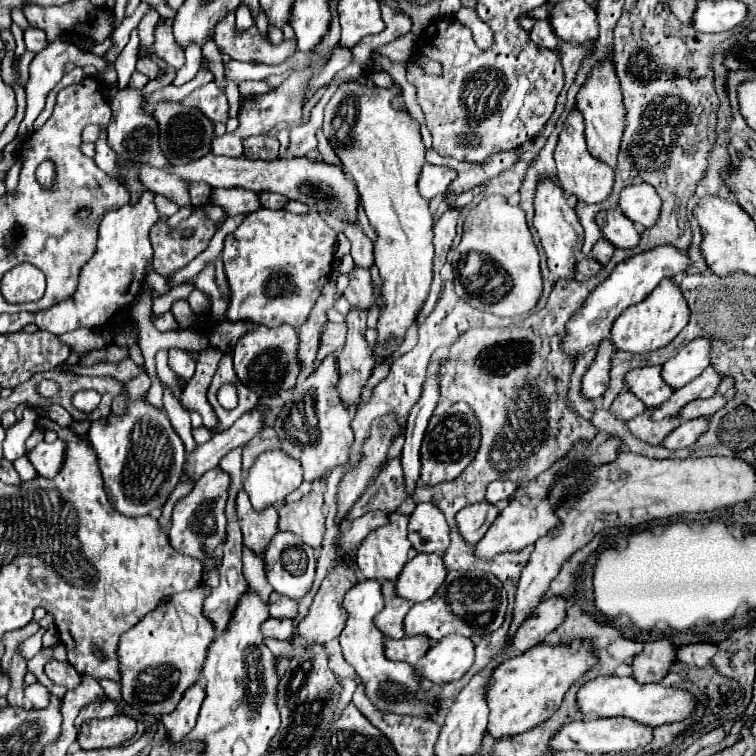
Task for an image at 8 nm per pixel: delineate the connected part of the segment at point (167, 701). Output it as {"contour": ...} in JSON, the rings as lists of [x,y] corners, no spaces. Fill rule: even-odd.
{"contour":[[[204,584],[198,590],[170,596],[154,612],[146,614],[142,622],[122,634],[118,644],[120,698],[142,716],[160,718],[168,714],[178,706],[186,686],[198,682],[206,650],[216,636],[212,622],[202,616],[202,602]]]}

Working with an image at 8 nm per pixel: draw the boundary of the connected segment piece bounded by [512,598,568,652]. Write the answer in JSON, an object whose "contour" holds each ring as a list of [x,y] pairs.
{"contour":[[[550,598],[546,602],[540,602],[536,606],[534,614],[530,614],[520,624],[520,628],[514,632],[512,646],[518,652],[526,652],[532,646],[540,644],[544,640],[544,636],[554,632],[554,626],[558,626],[558,622],[564,620],[566,608],[568,608],[566,602],[560,598]]]}

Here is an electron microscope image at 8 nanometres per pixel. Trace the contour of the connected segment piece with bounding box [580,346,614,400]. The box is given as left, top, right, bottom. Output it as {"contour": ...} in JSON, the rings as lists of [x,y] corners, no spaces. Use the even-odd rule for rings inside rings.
{"contour":[[[600,346],[598,356],[594,364],[588,368],[588,372],[582,378],[580,394],[588,400],[598,400],[608,388],[608,372],[610,372],[610,354],[614,354],[614,346]]]}

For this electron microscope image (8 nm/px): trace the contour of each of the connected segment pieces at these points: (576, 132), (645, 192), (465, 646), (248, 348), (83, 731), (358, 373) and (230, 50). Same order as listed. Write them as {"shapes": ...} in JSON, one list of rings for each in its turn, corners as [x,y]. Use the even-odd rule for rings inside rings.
{"shapes":[[[[574,108],[564,120],[564,128],[558,136],[558,146],[554,150],[554,160],[558,168],[558,182],[566,194],[574,196],[576,200],[590,202],[590,204],[602,202],[610,194],[612,184],[614,184],[614,170],[588,152],[584,126],[582,126],[582,114],[578,112],[578,108]]],[[[630,184],[620,192],[620,210],[638,226],[654,226],[660,214],[660,198],[650,184]]],[[[450,634],[442,642],[434,642],[420,664],[420,678],[432,684],[460,680],[474,662],[474,644],[470,638]]],[[[258,326],[250,332],[246,332],[242,338],[238,338],[232,354],[234,354],[234,368],[238,378],[254,390],[260,398],[276,396],[278,392],[290,390],[296,384],[296,378],[300,374],[298,360],[296,360],[296,348],[298,348],[298,332],[288,326]]],[[[126,714],[108,720],[82,722],[78,730],[78,744],[82,750],[100,750],[126,744],[136,732],[136,720]]],[[[352,306],[346,316],[348,336],[342,352],[338,354],[338,392],[348,406],[358,406],[362,398],[364,384],[368,382],[374,370],[374,356],[370,354],[370,346],[364,338],[366,330],[366,312],[358,306]]],[[[232,10],[216,24],[214,41],[220,53],[226,53],[231,59],[241,62],[277,65],[296,52],[294,40],[284,38],[280,44],[272,44],[256,26],[238,32]]]]}

